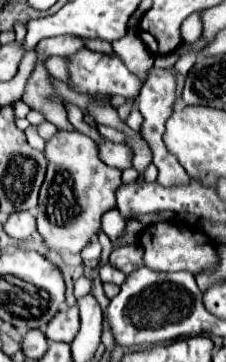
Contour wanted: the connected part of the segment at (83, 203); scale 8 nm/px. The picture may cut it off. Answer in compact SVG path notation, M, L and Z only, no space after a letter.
M58 131L46 143L44 155L48 159L48 171L46 171L46 179L42 183L42 189L40 189L38 231L50 249L80 253L90 243L90 239L100 231L102 213L116 209L116 191L118 191L118 185L122 185L122 179L120 179L122 173L118 169L110 169L106 163L102 163L98 157L98 145L90 137L86 137L78 131L72 131L72 133Z

